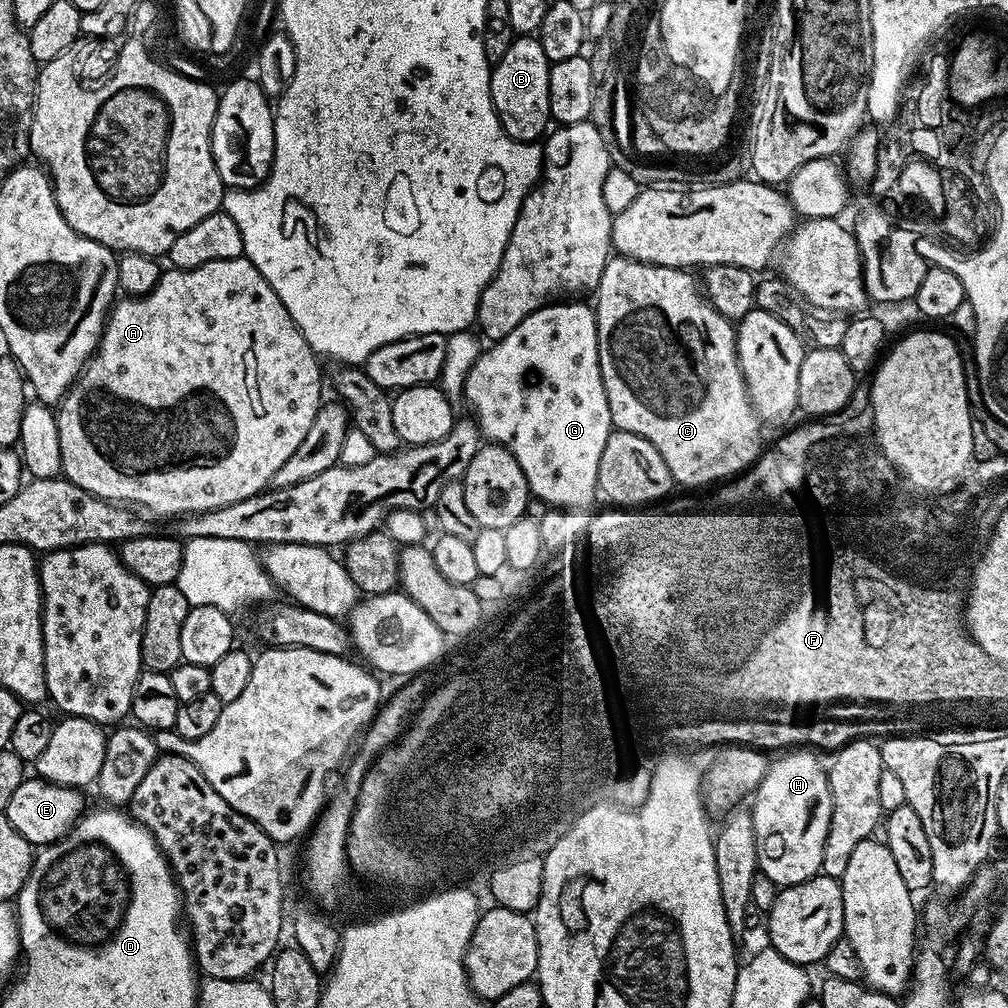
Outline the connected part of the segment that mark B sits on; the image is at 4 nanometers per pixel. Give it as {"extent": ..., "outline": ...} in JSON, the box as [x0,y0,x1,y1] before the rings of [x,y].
{"extent":[490,34,552,141],"outline":[[[520,34],[508,45],[506,54],[495,61],[490,78],[492,105],[500,124],[516,140],[539,141],[549,131],[552,120],[550,110],[550,62],[546,50],[542,50],[539,39],[532,34]]]}

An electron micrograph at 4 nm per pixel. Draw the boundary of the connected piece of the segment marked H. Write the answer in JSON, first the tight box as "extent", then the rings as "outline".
{"extent":[750,752,832,886],"outline":[[[792,752],[789,756],[774,761],[773,764],[771,761],[760,783],[754,789],[756,801],[750,804],[760,863],[759,871],[764,872],[766,878],[770,878],[778,886],[801,884],[817,875],[822,866],[822,850],[826,850],[826,834],[830,830],[830,814],[832,813],[828,773],[825,765],[823,763],[820,765],[811,756],[813,753],[808,752]]]}

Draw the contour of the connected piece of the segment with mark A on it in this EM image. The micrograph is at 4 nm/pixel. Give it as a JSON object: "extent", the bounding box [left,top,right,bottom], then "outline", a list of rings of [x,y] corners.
{"extent":[55,256,322,518],"outline":[[[244,256],[206,262],[206,266],[185,272],[180,268],[169,267],[161,271],[154,290],[144,296],[128,296],[113,303],[108,323],[100,335],[100,345],[55,409],[58,442],[62,445],[60,470],[63,479],[74,482],[74,486],[82,486],[82,490],[103,500],[135,506],[145,513],[153,512],[156,516],[171,518],[218,510],[222,506],[257,496],[271,485],[274,474],[286,466],[286,458],[298,450],[302,438],[306,438],[306,430],[310,430],[310,425],[322,407],[319,362],[317,353],[306,342],[302,330],[298,330],[286,306],[282,306],[282,298],[274,294],[270,282],[266,282],[266,278],[262,278],[260,271]]]}

